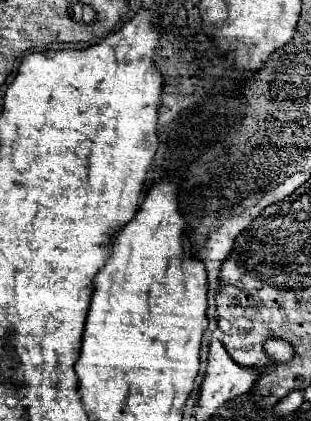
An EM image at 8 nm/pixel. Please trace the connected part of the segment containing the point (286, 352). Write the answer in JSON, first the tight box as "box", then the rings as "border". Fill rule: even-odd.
{"box":[263,338,295,364],"border":[[[269,338],[263,348],[265,348],[265,354],[269,356],[269,360],[275,364],[285,364],[295,356],[293,346],[281,338]]]}

